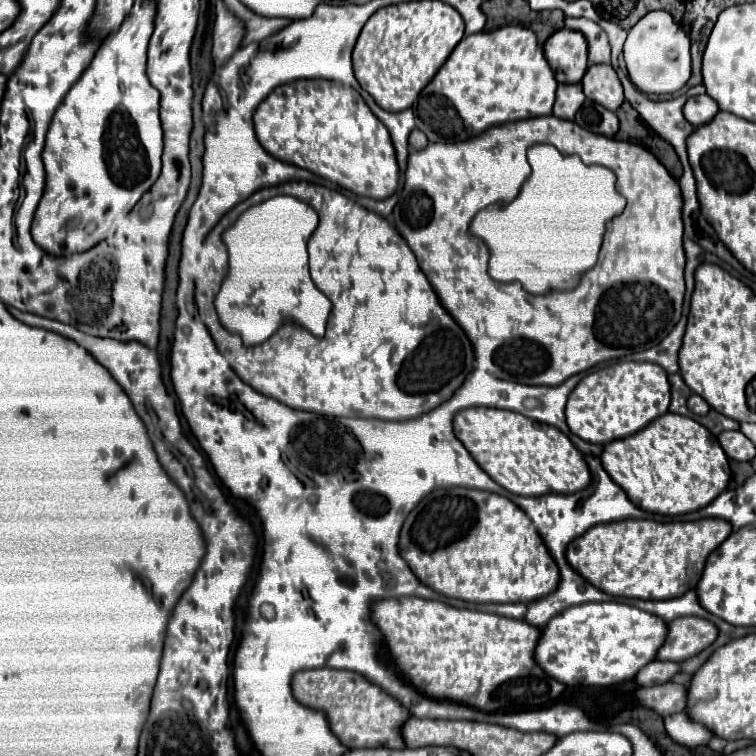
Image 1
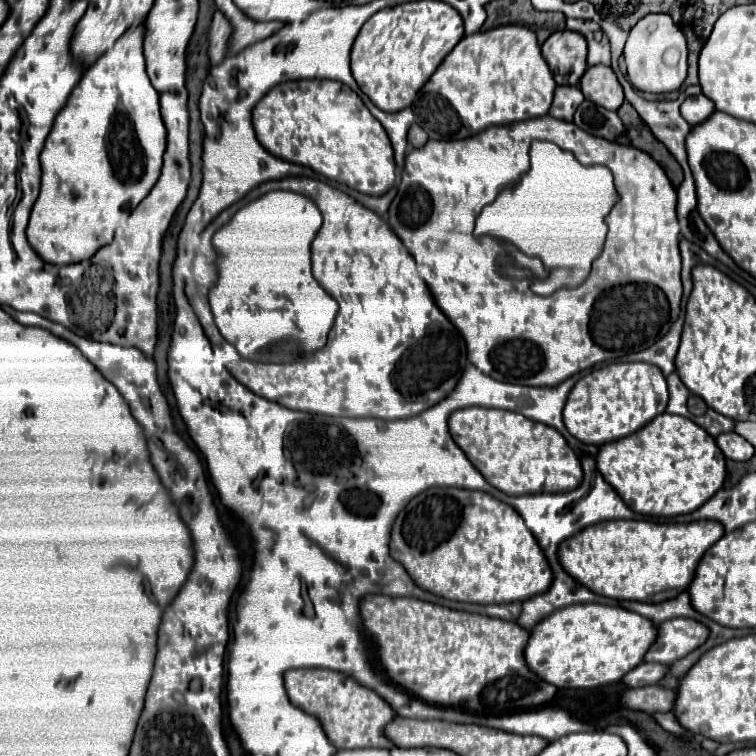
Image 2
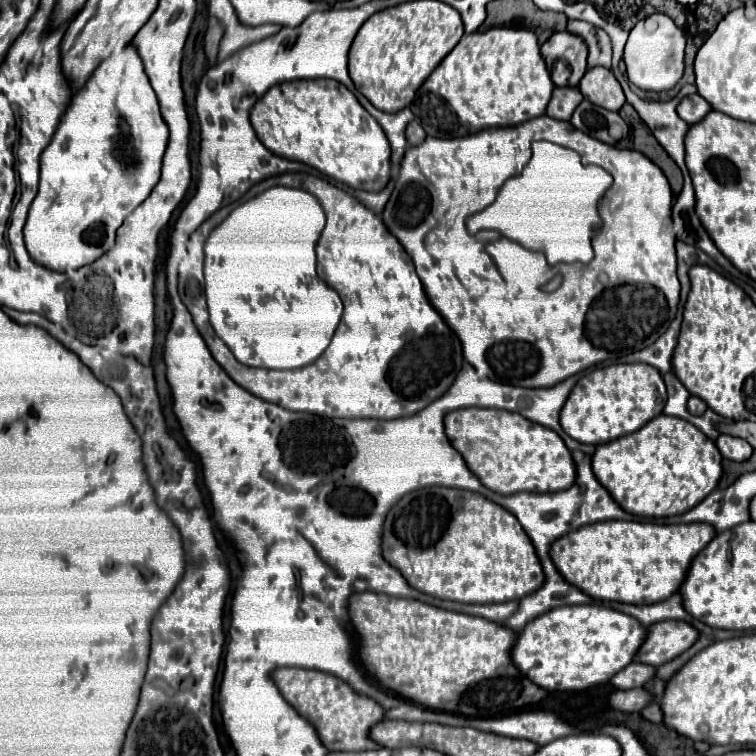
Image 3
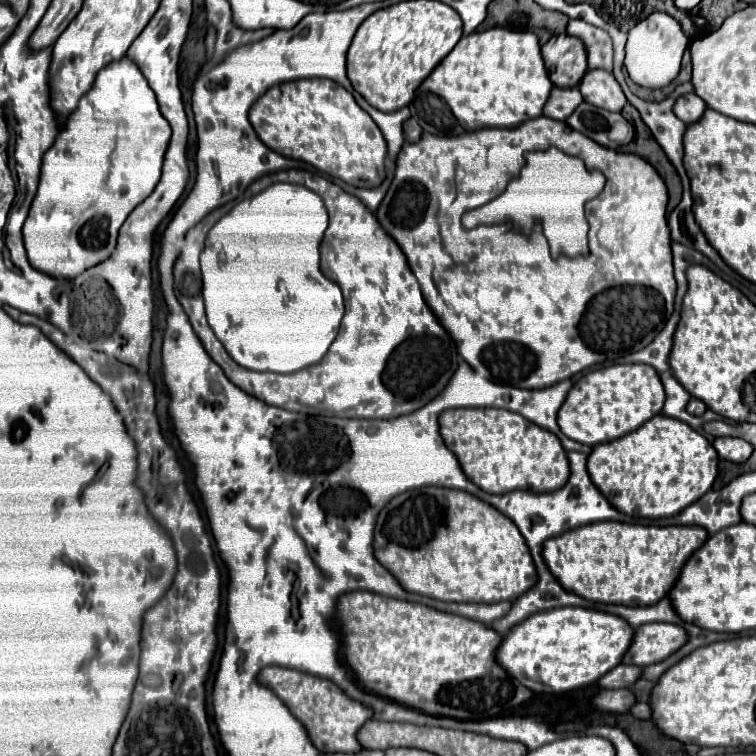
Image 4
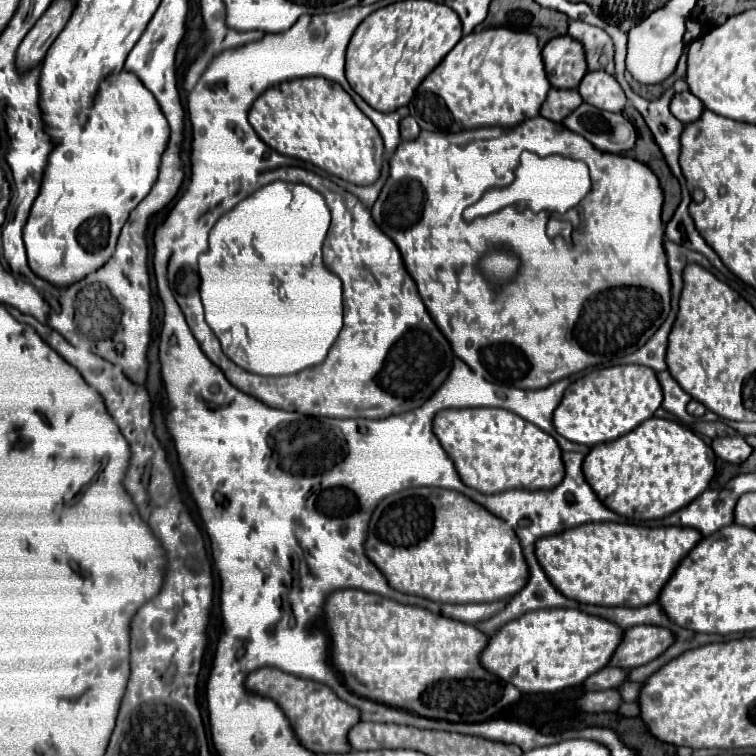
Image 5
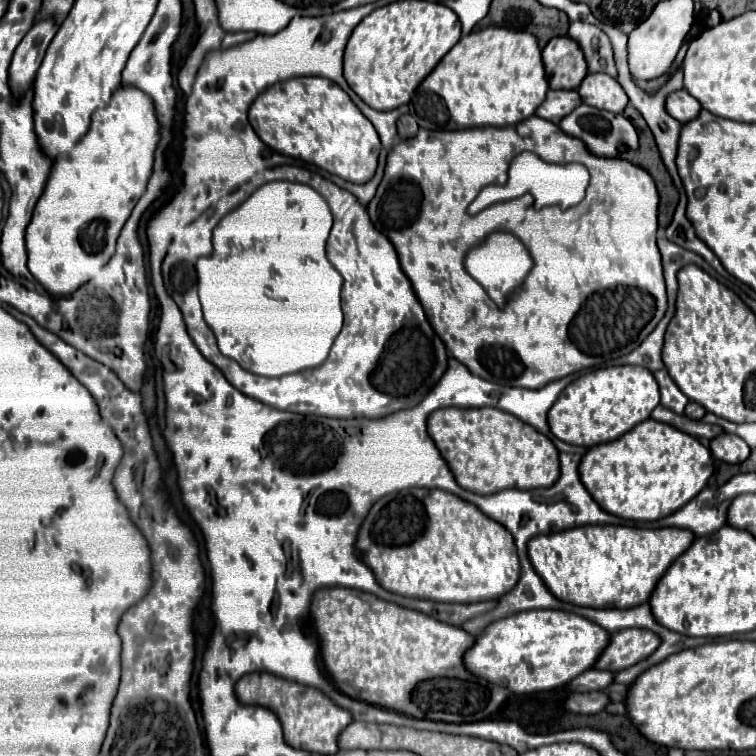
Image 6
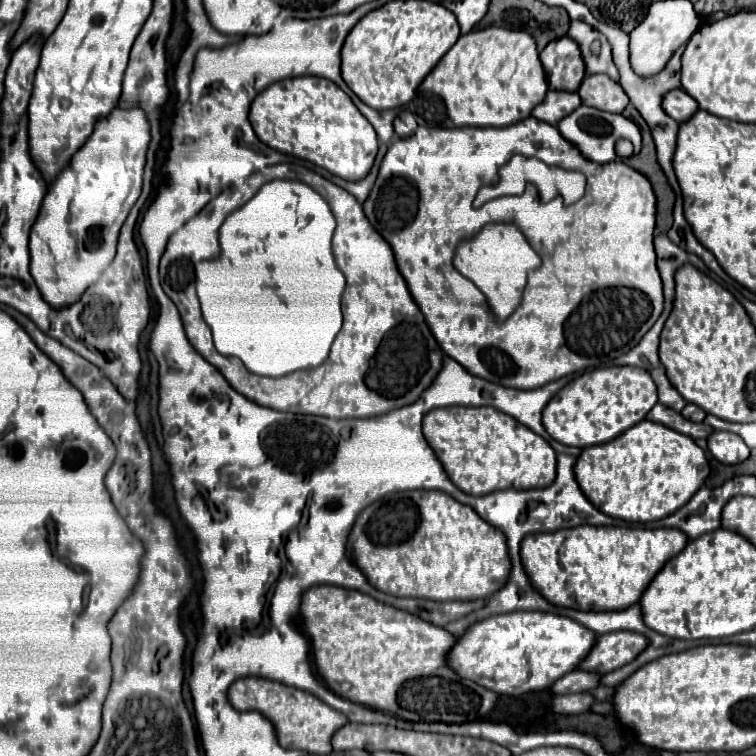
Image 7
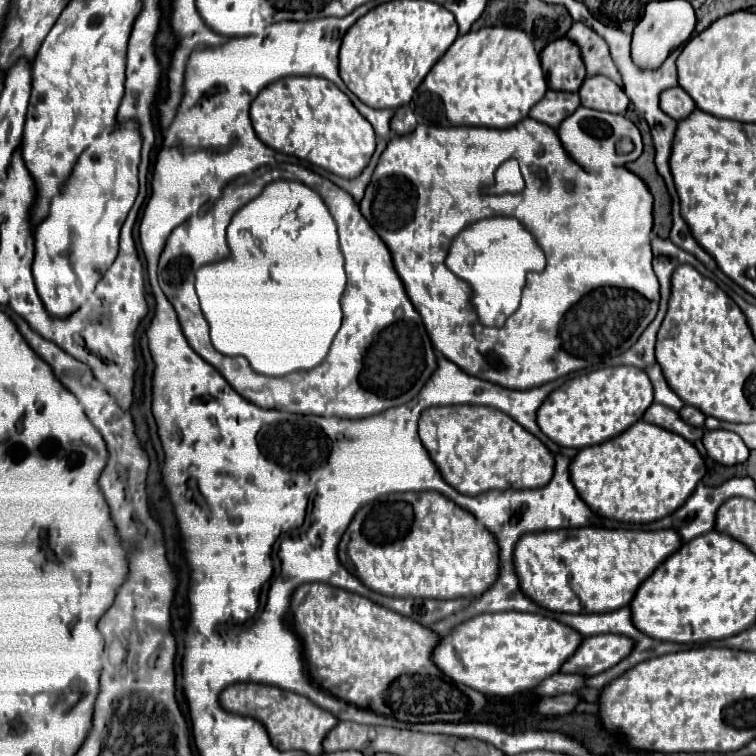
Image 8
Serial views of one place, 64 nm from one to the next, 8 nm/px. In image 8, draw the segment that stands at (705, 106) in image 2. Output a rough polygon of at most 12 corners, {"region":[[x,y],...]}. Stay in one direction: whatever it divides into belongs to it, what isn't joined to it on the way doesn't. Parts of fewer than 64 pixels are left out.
{"region":[[680,86],[660,94],[660,108],[682,120],[696,104]]}

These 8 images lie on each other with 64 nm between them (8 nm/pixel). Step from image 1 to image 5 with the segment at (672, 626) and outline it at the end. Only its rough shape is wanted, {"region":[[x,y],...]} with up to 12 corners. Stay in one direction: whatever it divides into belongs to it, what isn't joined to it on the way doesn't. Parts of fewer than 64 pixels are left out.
{"region":[[626,628],[608,666],[626,670],[660,656],[674,636]]}

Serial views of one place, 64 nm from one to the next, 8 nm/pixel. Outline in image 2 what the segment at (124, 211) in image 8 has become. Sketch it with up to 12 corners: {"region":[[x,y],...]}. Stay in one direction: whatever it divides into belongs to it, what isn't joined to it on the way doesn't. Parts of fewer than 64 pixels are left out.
{"region":[[144,26],[84,72],[26,238],[76,264],[160,176]]}

